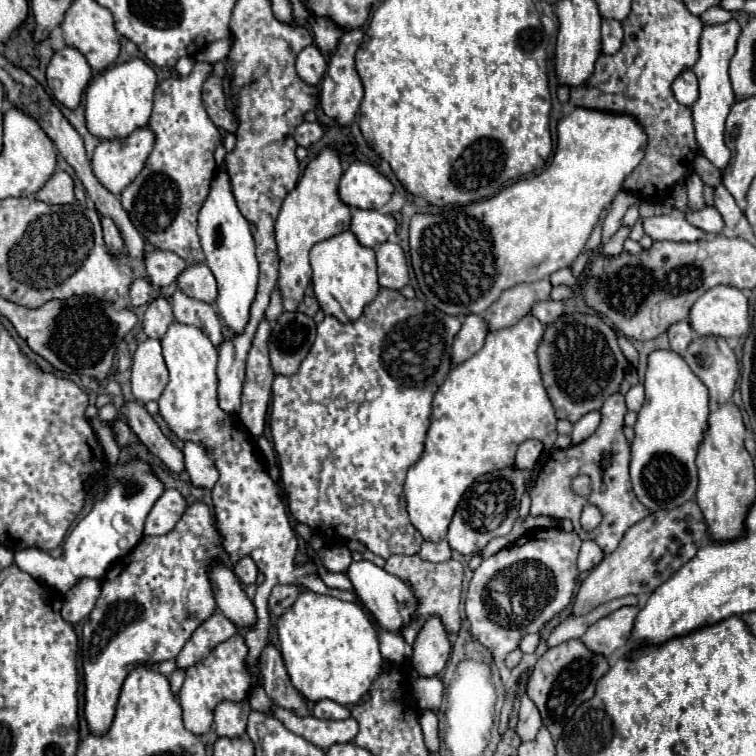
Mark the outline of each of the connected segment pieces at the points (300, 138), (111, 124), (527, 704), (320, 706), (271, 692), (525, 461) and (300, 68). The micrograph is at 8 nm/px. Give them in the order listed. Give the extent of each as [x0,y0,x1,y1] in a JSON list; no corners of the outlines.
[[294,121,324,147],[86,57,158,139],[518,693,542,741],[312,699,350,719],[260,645,310,717],[516,441,542,469],[296,45,326,85]]

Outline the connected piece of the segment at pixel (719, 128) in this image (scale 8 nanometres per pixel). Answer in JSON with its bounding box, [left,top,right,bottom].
[692,19,740,169]

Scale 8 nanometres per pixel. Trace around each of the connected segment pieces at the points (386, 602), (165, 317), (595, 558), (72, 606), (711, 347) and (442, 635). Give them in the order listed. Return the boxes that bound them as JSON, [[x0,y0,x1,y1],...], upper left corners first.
[[346,559,418,633],[144,295,174,339],[578,541,604,571],[62,577,100,623],[684,335,738,401],[412,617,450,677]]

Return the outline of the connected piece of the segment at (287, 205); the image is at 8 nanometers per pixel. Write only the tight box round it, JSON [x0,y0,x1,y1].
[276,147,350,311]

